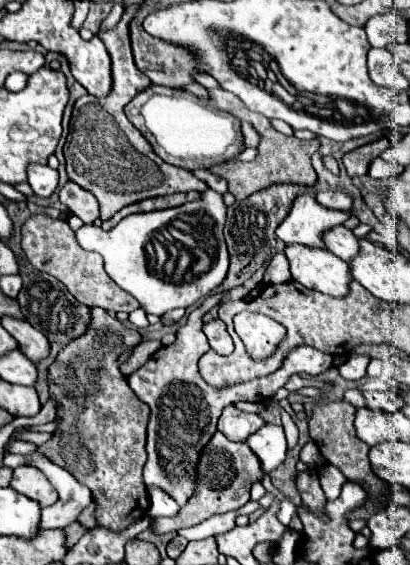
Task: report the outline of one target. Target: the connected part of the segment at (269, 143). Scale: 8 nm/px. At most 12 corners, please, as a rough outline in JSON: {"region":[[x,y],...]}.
{"region":[[209,89],[221,111],[253,123],[263,137],[251,163],[211,167],[243,201],[277,183],[317,183],[319,139],[275,131],[237,95]]}

